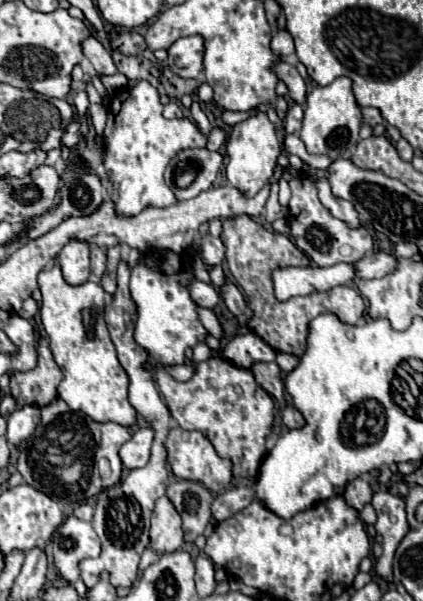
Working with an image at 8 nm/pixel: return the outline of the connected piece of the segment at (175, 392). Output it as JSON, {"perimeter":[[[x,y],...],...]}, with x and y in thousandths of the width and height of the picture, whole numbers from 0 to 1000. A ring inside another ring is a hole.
{"perimeter":[[[494,594],[489,601],[456,607],[456,627],[437,637],[414,634],[395,614],[376,614],[371,641],[423,710],[475,717],[504,737],[518,760],[551,770],[556,797],[608,794],[631,754],[631,727],[650,697],[650,671],[645,661],[603,637],[589,614],[560,611],[522,594]]]}

